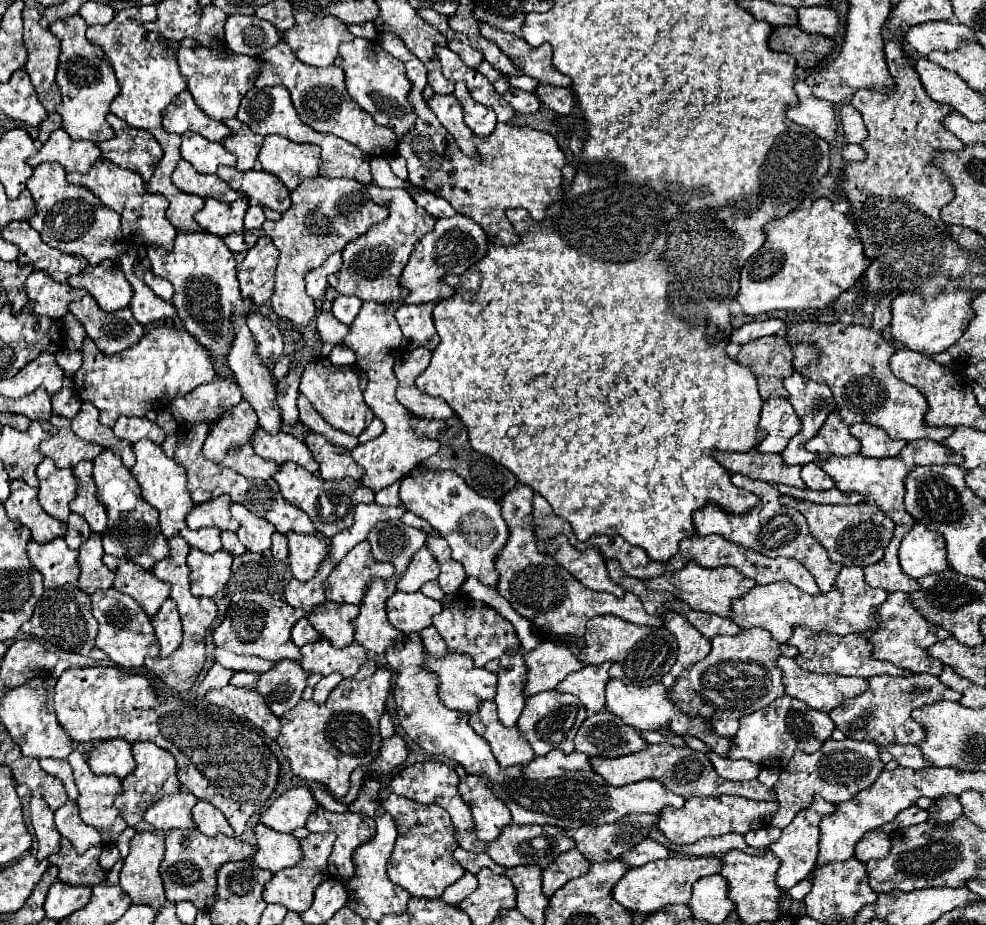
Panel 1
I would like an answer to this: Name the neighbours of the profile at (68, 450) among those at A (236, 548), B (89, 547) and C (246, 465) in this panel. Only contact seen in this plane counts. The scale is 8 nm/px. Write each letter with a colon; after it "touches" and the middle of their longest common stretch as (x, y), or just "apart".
A: apart
B: apart
C: apart

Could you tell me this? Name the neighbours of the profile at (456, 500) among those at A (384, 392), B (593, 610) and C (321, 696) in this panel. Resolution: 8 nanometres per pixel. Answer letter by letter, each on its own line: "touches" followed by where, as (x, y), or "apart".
A: touches (410, 471)
B: touches (504, 547)
C: apart

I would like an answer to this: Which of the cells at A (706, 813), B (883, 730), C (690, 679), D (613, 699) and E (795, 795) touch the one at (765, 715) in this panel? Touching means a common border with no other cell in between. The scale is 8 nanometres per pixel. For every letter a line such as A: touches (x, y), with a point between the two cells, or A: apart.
A: apart
B: touches (832, 720)
C: touches (755, 712)
D: touches (730, 747)
E: touches (805, 752)

